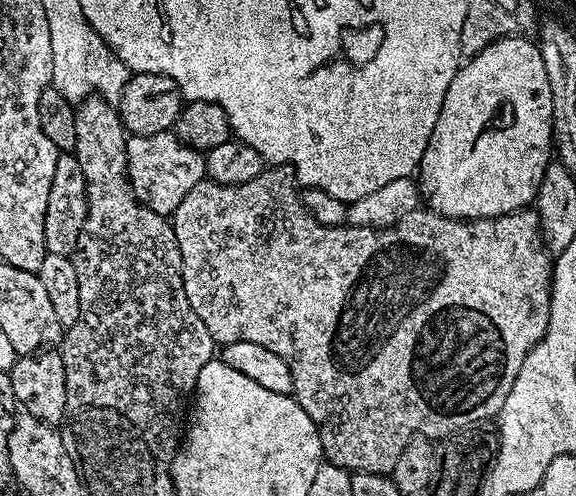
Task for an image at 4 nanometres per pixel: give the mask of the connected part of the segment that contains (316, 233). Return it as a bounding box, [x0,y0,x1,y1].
[172,167,552,475]

